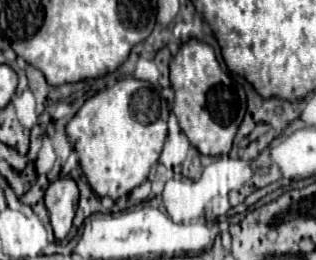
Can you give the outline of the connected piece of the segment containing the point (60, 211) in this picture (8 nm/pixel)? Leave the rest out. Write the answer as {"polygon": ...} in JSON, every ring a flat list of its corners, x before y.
{"polygon":[[71,177,55,179,45,191,45,207,51,217,55,239,65,239,77,211,79,189]]}

